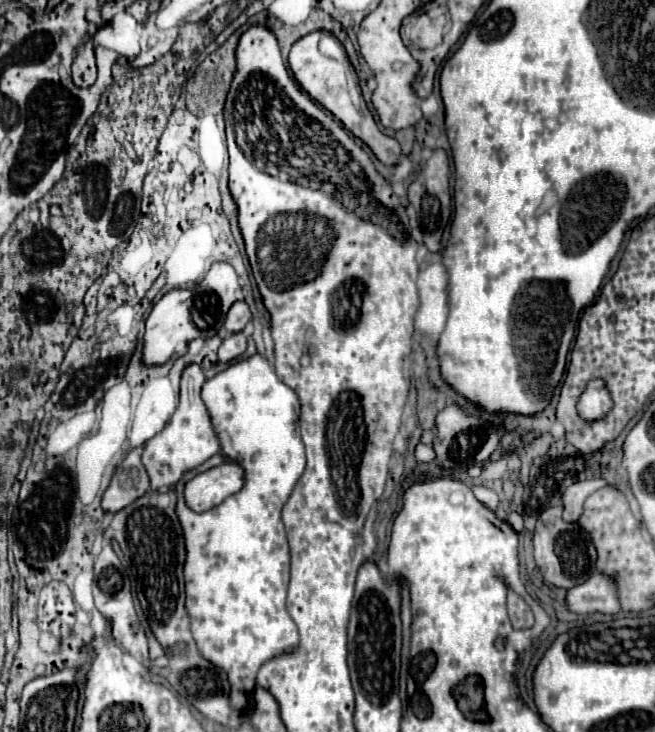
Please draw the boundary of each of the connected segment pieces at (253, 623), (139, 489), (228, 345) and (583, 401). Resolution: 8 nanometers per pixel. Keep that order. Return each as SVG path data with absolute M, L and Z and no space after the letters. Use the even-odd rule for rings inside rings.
M261 354L231 364L227 370L209 378L201 388L201 398L211 416L211 424L215 428L215 436L221 444L221 450L205 464L201 464L197 472L205 472L213 466L219 466L223 460L235 460L245 470L245 484L239 492L227 496L223 504L203 514L195 514L191 508L187 508L183 500L185 478L181 478L175 484L177 516L183 526L187 546L187 560L183 570L187 592L185 606L191 618L191 632L201 656L227 672L227 680L231 684L231 708L247 712L247 700L253 706L255 676L259 668L279 654L295 652L299 646L297 626L291 620L291 616L287 616L290 553L285 528L279 520L283 504L291 496L297 480L305 470L305 450L297 426L299 400L297 394L277 378L273 368Z
M143 446L133 448L127 454L125 462L115 470L111 484L103 494L103 510L119 512L149 490L149 476L145 472L145 466L141 464L141 452Z
M243 332L231 334L219 346L219 362L229 362L229 360L241 356L245 350L247 350L247 338L243 336Z
M601 380L589 382L587 390L585 390L583 396L579 398L577 410L579 410L579 414L581 414L585 420L603 418L603 416L611 410L611 396L609 396L609 392L605 390L605 384L603 384Z

